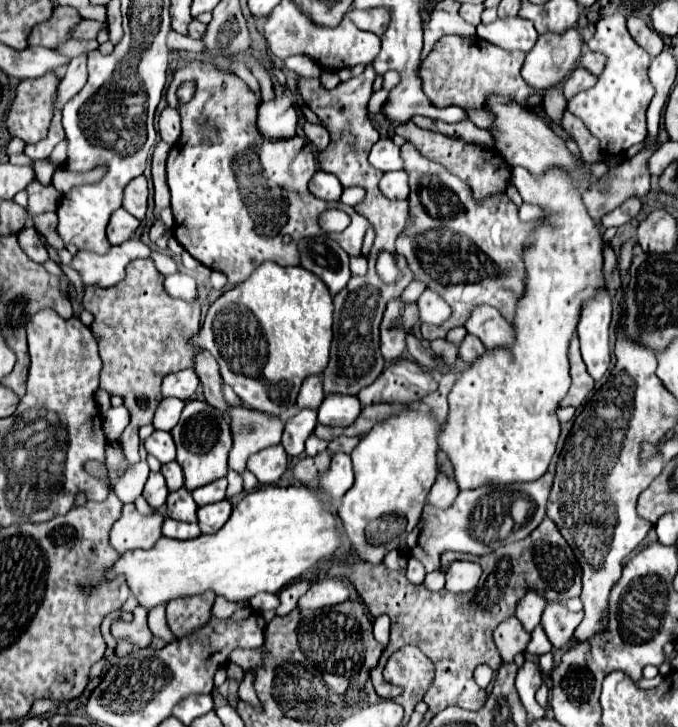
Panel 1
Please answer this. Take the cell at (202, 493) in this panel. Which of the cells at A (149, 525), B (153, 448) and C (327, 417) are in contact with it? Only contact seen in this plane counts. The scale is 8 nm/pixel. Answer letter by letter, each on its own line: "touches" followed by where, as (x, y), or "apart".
A: apart
B: apart
C: apart

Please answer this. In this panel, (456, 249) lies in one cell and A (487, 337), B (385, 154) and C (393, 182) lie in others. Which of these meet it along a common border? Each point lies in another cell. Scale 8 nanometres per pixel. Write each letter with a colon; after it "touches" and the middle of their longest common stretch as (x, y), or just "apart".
A: touches (490, 306)
B: touches (401, 158)
C: touches (408, 183)

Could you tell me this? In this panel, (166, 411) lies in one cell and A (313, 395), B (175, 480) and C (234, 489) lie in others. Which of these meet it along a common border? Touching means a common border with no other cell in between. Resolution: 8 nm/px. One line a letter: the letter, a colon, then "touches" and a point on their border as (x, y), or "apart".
A: apart
B: apart
C: apart

